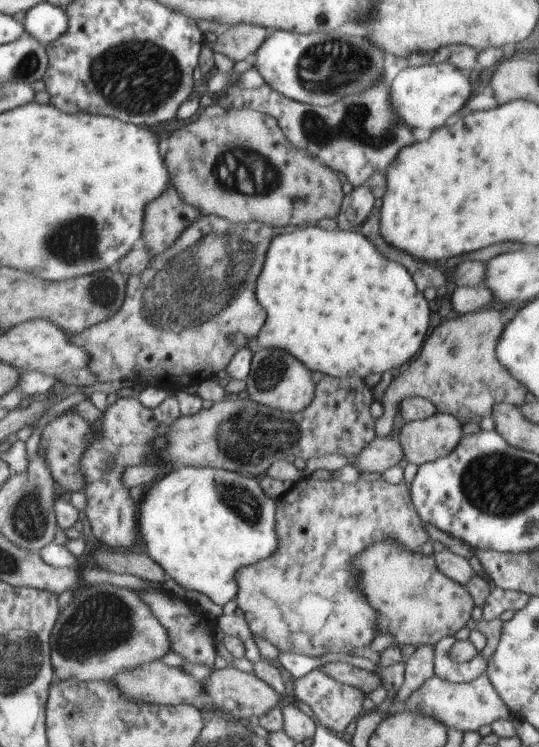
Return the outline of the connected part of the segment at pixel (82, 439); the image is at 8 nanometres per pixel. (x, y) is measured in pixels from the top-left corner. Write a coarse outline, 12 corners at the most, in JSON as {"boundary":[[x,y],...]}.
{"boundary":[[72,410],[43,431],[56,484],[67,495],[86,492],[82,456],[90,426]]}

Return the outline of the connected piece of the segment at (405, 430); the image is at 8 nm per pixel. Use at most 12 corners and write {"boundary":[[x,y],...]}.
{"boundary":[[449,413],[404,424],[408,463],[446,457],[464,436]]}

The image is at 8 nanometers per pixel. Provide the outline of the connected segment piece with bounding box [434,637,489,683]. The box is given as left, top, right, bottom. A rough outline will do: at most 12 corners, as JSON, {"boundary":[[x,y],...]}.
{"boundary":[[455,637],[434,645],[435,676],[468,683],[487,673],[489,662],[479,654],[455,662],[449,651]]}

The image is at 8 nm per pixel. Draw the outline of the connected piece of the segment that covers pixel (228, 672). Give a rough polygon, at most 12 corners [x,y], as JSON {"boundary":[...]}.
{"boundary":[[229,664],[203,682],[232,719],[256,722],[282,701],[253,673]]}

